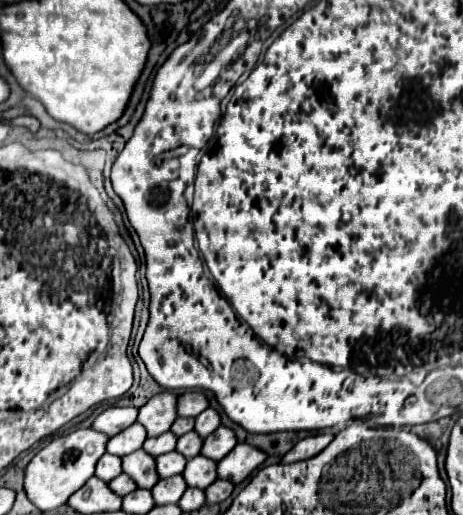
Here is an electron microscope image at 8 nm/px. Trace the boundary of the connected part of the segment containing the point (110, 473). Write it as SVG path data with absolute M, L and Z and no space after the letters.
M104 453L100 457L100 461L96 463L96 477L100 477L102 481L112 481L114 477L118 477L122 473L122 467L120 467L120 457L116 455L110 455L110 453Z

